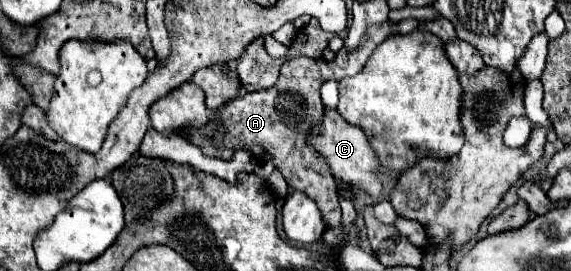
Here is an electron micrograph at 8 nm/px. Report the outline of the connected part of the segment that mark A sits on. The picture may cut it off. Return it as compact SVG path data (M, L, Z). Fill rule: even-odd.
M390 19L382 25L372 25L370 33L366 33L366 41L358 49L342 47L336 57L330 61L326 59L310 59L310 57L294 57L286 61L280 69L280 77L274 87L262 89L256 93L246 93L244 97L234 97L232 101L224 103L216 113L200 129L188 129L182 133L190 143L198 145L204 155L218 157L218 159L232 159L236 147L248 147L258 161L272 161L284 175L286 183L294 191L306 193L312 201L316 201L318 209L328 227L340 225L340 203L336 197L336 179L330 177L326 161L310 149L306 143L306 131L322 119L322 101L320 101L320 87L330 79L342 79L348 75L356 75L364 65L366 59L372 55L376 45L380 45L386 37L398 33L396 23ZM214 133L220 133L222 141L214 145Z

